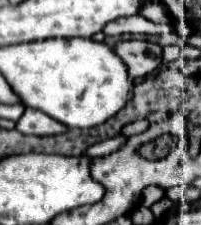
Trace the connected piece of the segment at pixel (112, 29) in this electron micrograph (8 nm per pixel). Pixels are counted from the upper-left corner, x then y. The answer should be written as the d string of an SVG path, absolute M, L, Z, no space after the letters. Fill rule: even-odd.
M129 16L129 18L117 18L103 26L103 34L107 36L119 36L119 34L161 34L161 32L173 32L173 26L161 26L145 20L143 16Z

